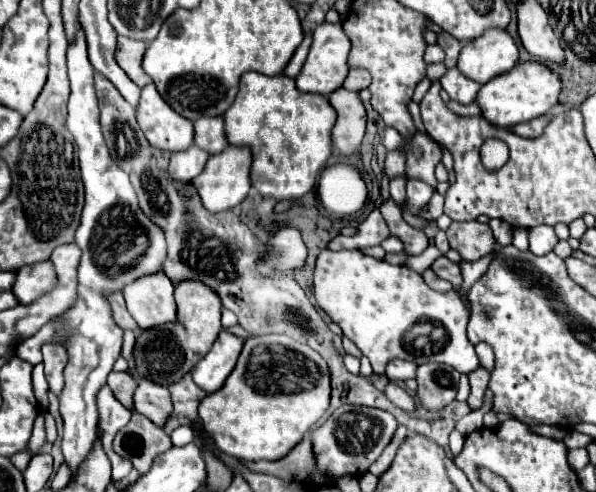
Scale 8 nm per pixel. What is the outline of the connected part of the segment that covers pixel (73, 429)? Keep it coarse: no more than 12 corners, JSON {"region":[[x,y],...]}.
{"region":[[83,33],[67,129],[85,209],[61,447],[75,473],[123,343],[103,295],[161,271],[163,231],[103,141]]}

